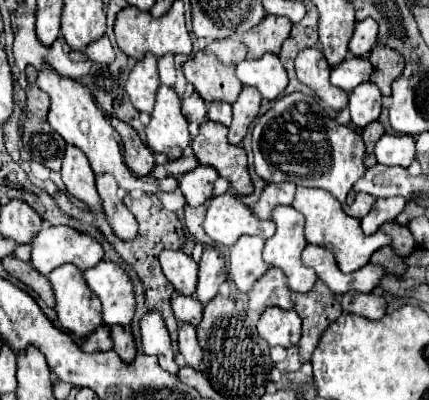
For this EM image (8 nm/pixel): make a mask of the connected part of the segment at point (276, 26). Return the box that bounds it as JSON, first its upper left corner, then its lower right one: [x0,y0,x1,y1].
[244,16,292,58]

